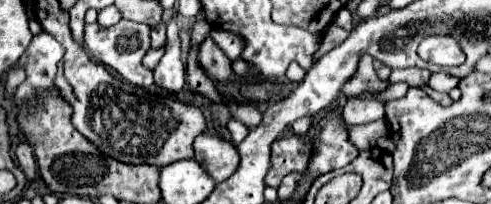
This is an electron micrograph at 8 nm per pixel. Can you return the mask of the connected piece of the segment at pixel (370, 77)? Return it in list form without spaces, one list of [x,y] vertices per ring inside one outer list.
[[[363,53],[359,57],[359,65],[357,65],[357,71],[353,73],[353,77],[343,85],[343,93],[347,97],[351,95],[359,95],[359,93],[379,93],[387,87],[385,81],[377,79],[375,75],[375,69],[373,69],[373,57],[369,53]]]

